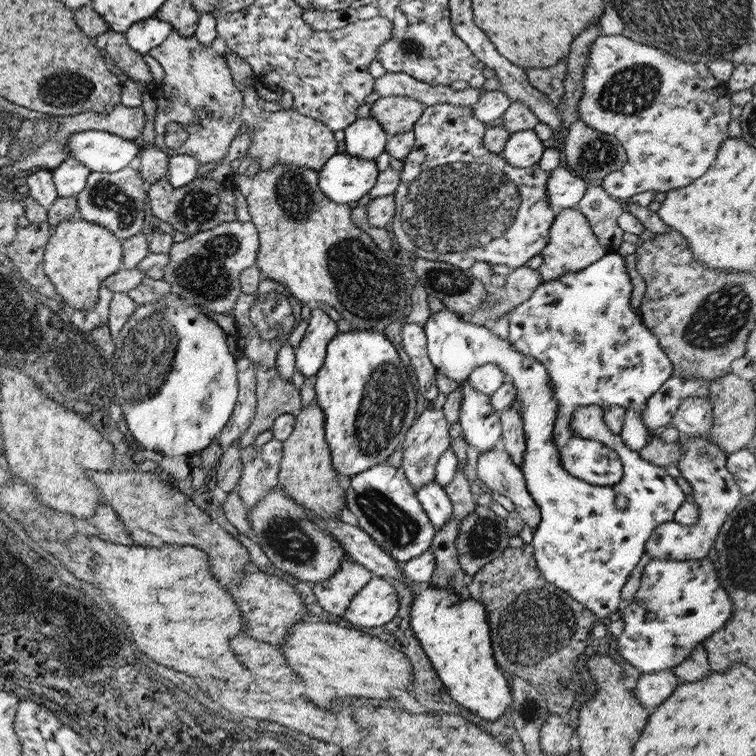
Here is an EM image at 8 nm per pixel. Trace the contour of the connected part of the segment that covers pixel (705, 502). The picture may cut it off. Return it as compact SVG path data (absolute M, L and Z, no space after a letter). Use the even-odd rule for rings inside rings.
M681 436L679 441L682 453L676 462L677 468L681 477L691 487L692 492L690 492L690 495L693 497L693 504L695 504L698 510L698 519L695 524L689 526L675 524L672 521L655 526L647 542L644 542L644 553L647 554L650 560L701 560L706 556L710 556L712 543L723 521L742 498L742 494L739 492L733 476L726 469L726 458L728 455L726 452L723 452L721 448L707 438Z

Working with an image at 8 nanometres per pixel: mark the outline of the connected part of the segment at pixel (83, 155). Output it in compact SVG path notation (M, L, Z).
M97 130L71 135L66 141L68 158L77 159L90 172L117 172L126 167L141 151L141 143L125 140Z

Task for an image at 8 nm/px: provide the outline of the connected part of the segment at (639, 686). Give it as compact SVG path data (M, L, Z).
M665 669L641 675L632 693L645 710L654 710L657 704L669 696L680 684L672 669Z

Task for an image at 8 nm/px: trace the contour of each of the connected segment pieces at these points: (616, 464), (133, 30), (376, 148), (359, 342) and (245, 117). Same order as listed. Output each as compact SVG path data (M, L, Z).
M617 252L605 253L599 260L596 260L593 264L586 266L578 271L569 271L563 273L557 278L551 279L546 283L539 283L535 291L529 295L521 304L518 304L513 310L508 312L508 343L521 354L532 356L533 359L540 362L546 374L548 381L552 384L552 395L556 400L556 419L552 430L552 441L558 448L558 457L563 469L569 476L577 478L582 482L587 482L591 485L599 486L612 486L621 480L622 476L622 464L618 457L612 457L608 448L602 446L600 443L590 442L580 436L574 435L574 432L570 429L570 422L574 410L577 410L580 406L599 406L601 409L608 406L620 406L627 410L633 410L638 415L644 412L645 401L672 375L672 362L668 359L668 356L659 348L658 340L655 335L647 330L647 327L640 319L640 315L636 315L629 307L629 296L631 295L632 284L629 283L629 276L625 271L625 263L623 257Z
M145 18L139 20L135 24L131 24L130 28L125 30L123 34L127 44L138 52L139 55L148 54L148 52L159 46L161 42L172 32L171 26L157 20L157 18Z
M370 116L355 119L343 130L343 133L344 152L360 159L377 158L389 140L379 123Z
M354 331L337 333L326 346L324 361L313 376L314 401L324 414L324 439L330 448L335 474L357 475L384 460L404 439L415 418L415 395L405 366L399 361L393 344L381 332Z
M244 87L240 93L243 103L240 112L242 131L249 133L251 141L246 156L251 157L250 164L252 162L259 164L259 171L283 163L309 167L311 170L318 171L325 164L325 161L336 153L333 132L323 126L323 123L303 116L293 108L275 112L263 111L257 103L254 87Z

